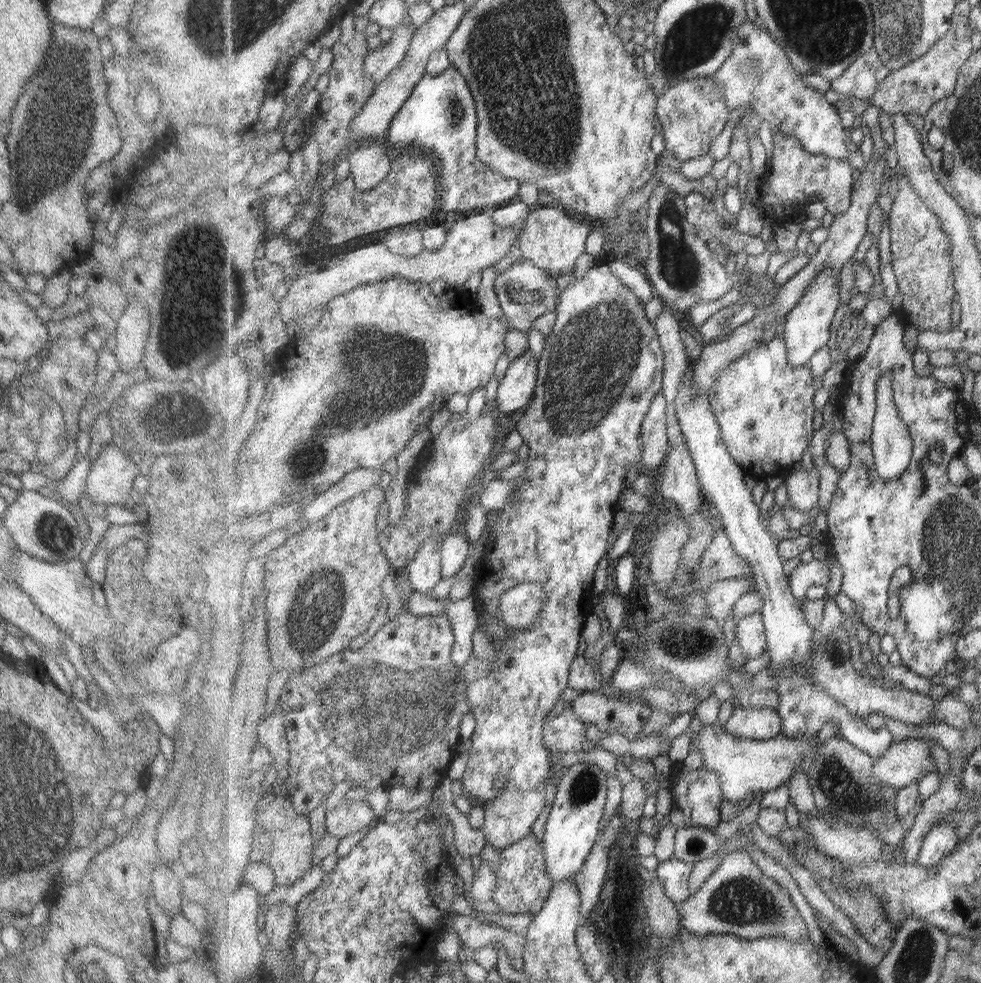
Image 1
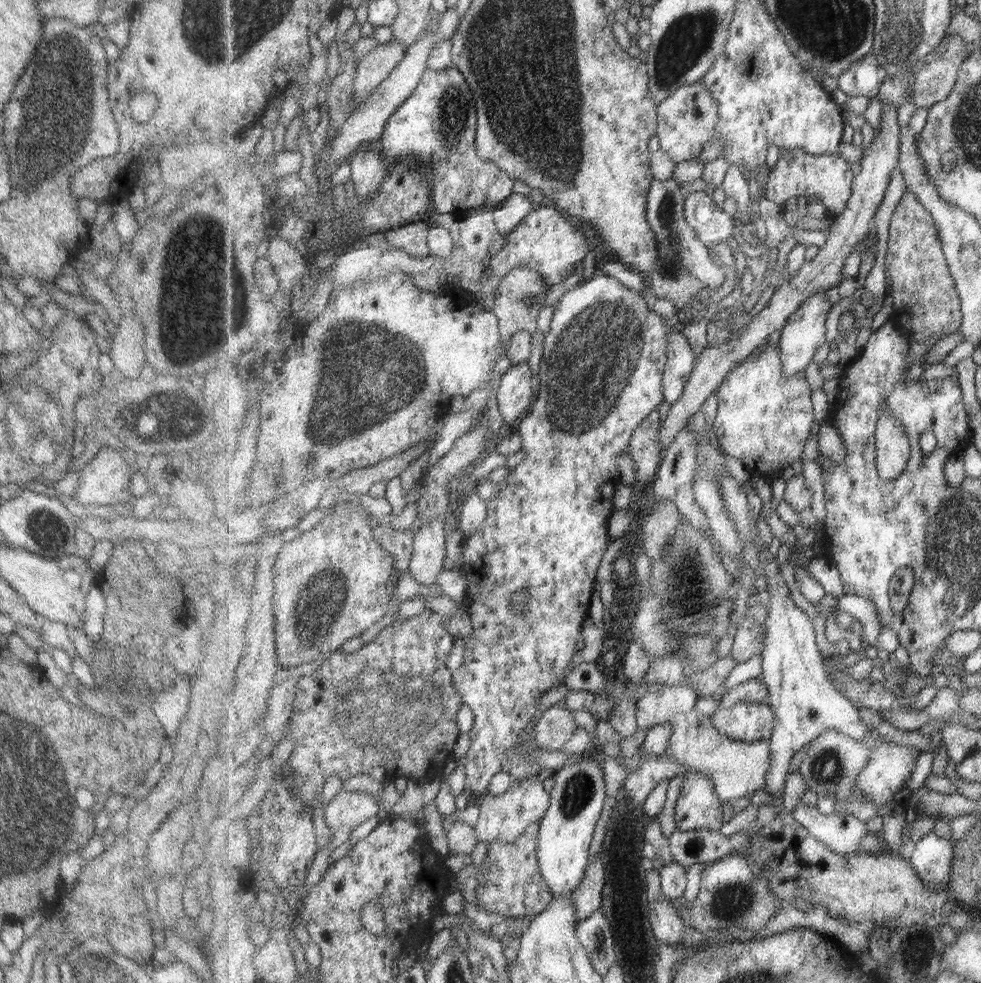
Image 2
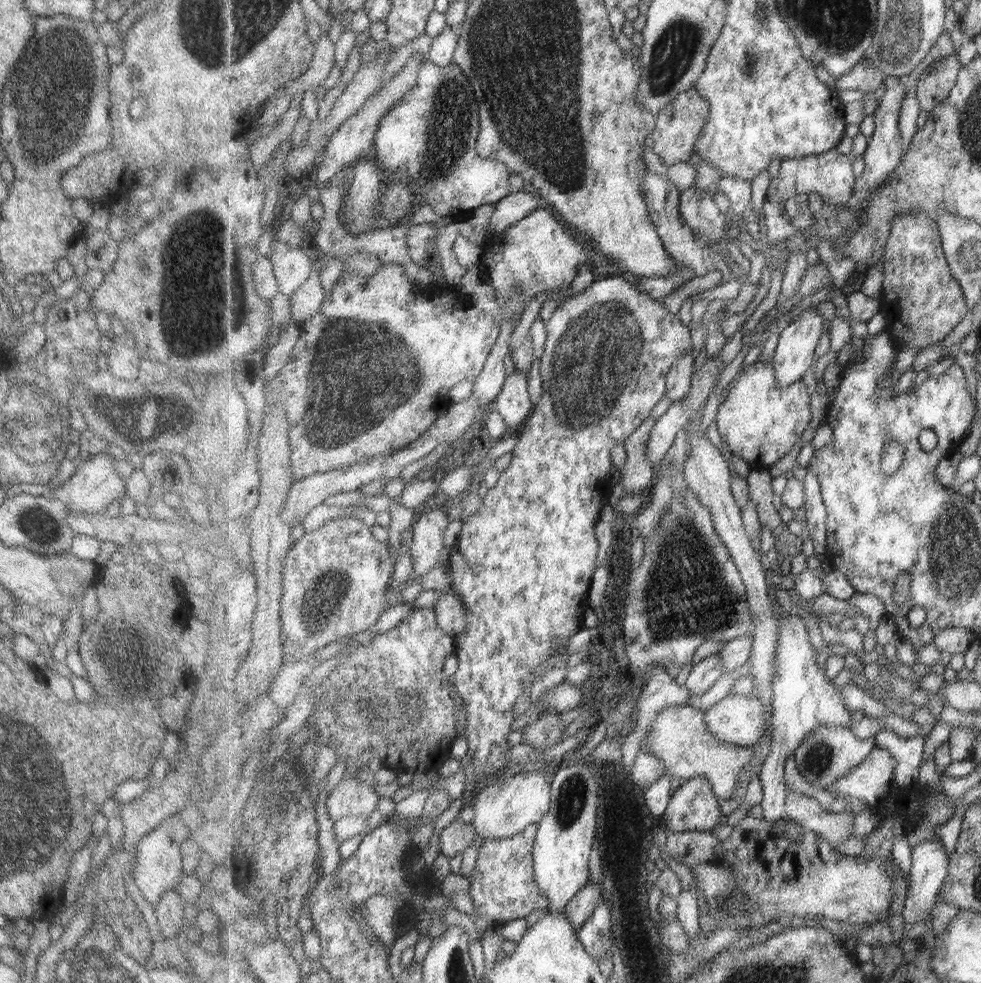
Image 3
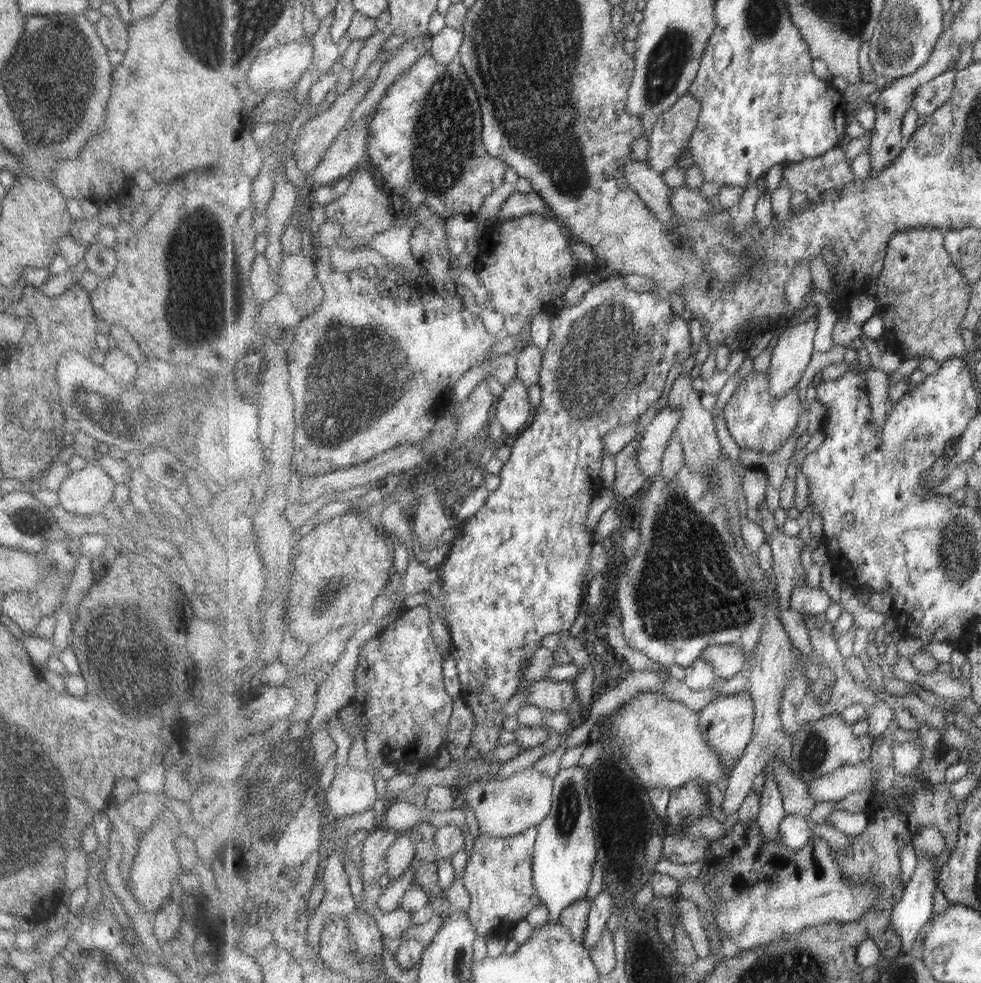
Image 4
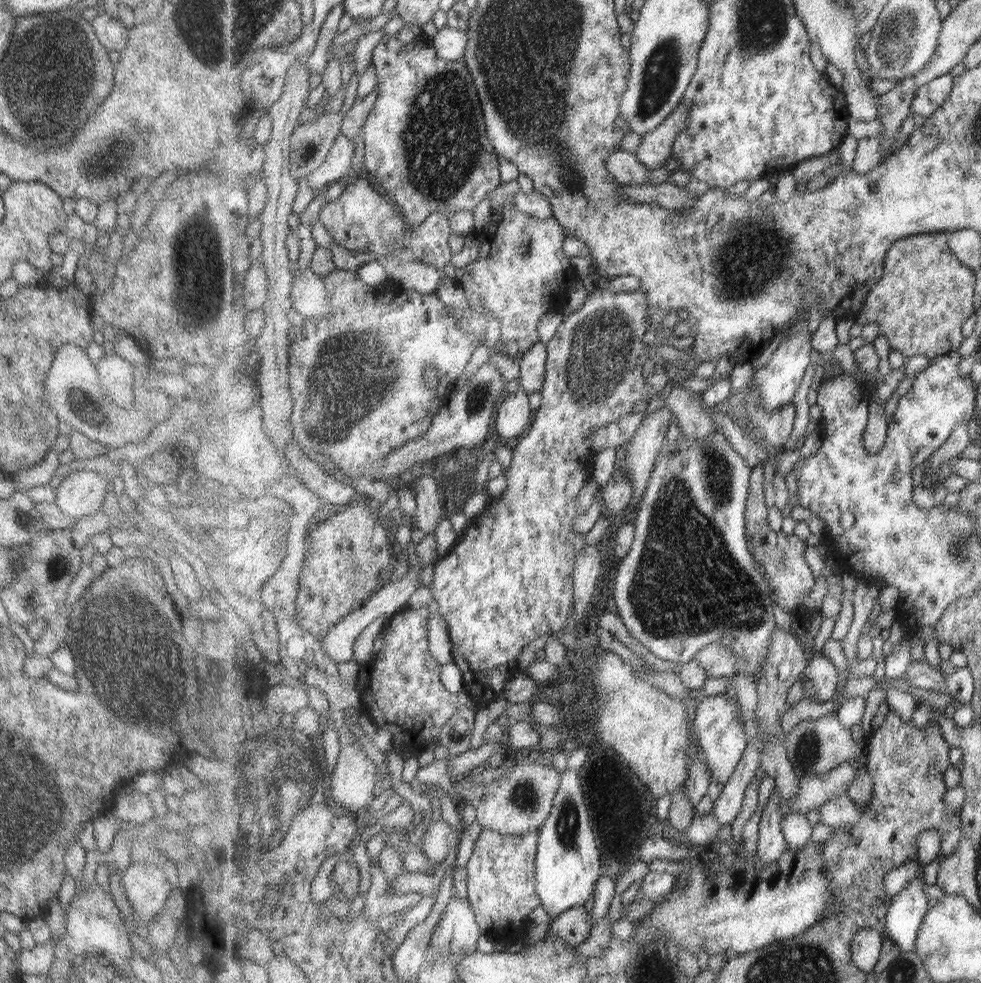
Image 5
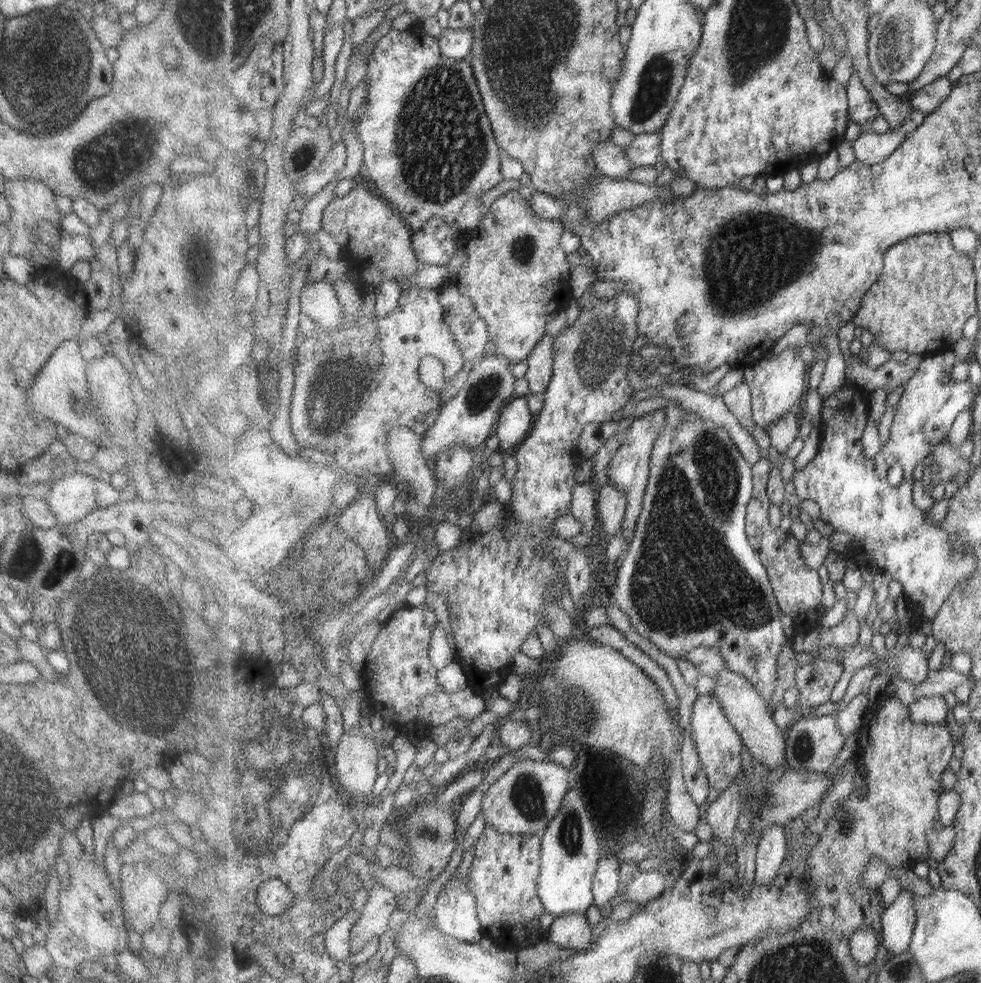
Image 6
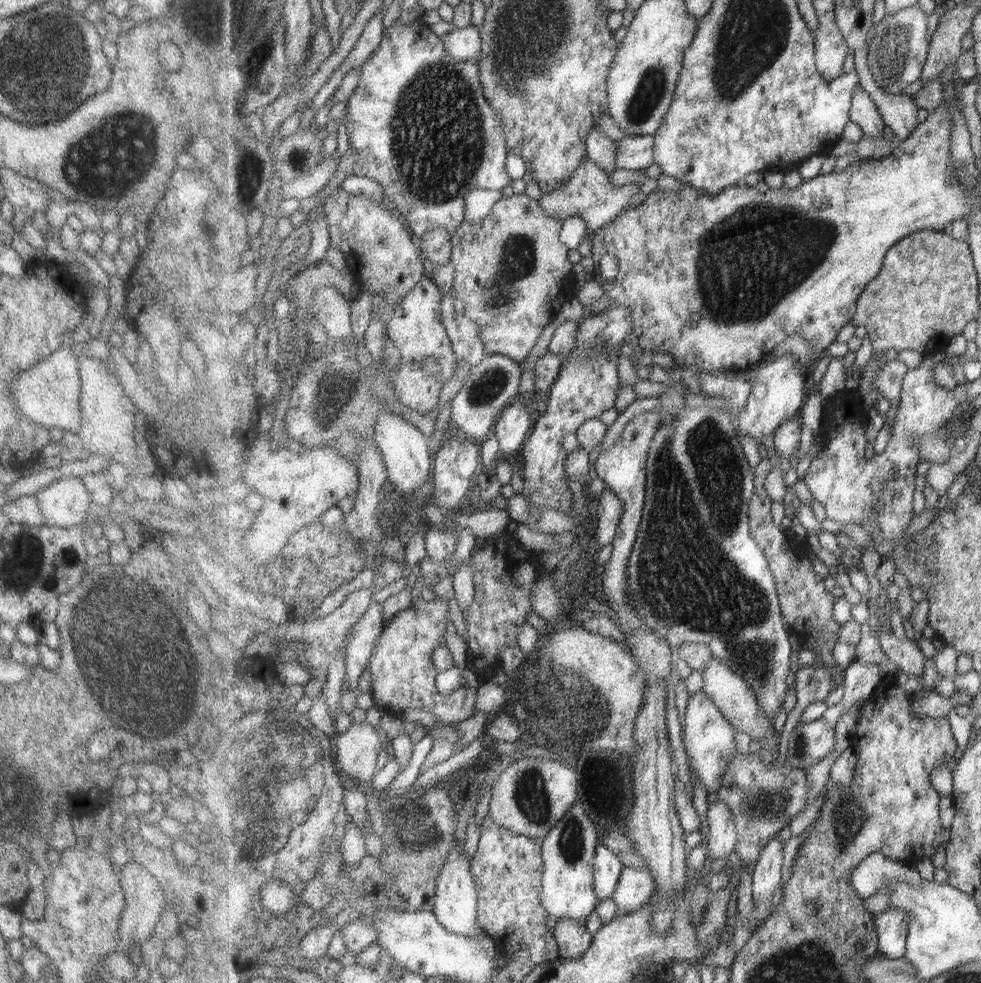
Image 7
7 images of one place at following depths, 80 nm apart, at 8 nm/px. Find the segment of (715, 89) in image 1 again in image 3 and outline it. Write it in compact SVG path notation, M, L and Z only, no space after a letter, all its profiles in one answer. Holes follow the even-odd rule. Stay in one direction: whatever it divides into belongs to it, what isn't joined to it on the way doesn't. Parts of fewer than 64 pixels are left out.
M694 85L693 88L680 92L671 103L659 111L656 130L652 132L653 151L666 167L688 161L693 154L697 153L698 138L704 134L710 110L712 106L709 101Z

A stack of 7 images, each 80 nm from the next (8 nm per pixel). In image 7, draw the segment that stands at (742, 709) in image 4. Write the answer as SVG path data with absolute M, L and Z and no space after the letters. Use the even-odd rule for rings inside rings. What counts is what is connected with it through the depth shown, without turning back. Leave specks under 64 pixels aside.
M704 690L697 691L688 699L683 722L684 750L688 755L690 766L709 792L718 792L723 787L729 761L737 755L736 731L733 724L725 718L715 701L709 698Z

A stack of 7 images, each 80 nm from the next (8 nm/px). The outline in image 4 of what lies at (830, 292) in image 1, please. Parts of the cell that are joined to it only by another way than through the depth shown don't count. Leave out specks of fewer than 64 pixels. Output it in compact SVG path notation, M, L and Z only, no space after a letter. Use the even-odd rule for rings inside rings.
M817 317L787 329L771 350L767 370L773 398L785 398L801 382L816 351Z

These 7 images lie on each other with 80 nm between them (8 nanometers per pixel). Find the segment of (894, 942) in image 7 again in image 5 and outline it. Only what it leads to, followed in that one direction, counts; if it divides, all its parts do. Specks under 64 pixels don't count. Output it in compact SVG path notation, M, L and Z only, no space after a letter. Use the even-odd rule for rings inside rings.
M918 875L893 898L886 916L886 929L902 952L916 950L917 939L932 902L925 894L925 876Z

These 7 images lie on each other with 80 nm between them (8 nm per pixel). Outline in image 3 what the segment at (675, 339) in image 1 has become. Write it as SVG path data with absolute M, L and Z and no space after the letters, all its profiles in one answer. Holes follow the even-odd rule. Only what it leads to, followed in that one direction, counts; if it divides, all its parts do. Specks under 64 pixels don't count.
M691 351L681 355L672 362L671 370L667 375L667 392L673 403L685 400L692 385L692 376L695 372L695 358Z

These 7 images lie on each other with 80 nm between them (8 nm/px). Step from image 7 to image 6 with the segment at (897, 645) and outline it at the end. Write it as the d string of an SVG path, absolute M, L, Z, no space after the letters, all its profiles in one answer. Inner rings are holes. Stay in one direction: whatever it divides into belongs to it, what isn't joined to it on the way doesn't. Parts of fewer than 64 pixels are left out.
M893 646L889 649L889 655L895 656L899 661L899 675L901 679L909 681L916 685L925 682L931 674L929 660L922 648L905 647L895 649Z

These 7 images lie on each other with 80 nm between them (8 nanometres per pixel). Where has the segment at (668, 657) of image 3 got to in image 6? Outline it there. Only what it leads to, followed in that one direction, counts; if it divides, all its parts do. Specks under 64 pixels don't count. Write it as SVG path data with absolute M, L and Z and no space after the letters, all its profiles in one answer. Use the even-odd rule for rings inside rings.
M692 414L692 418L683 416L682 423L675 429L666 427L654 446L650 479L644 496L644 506L640 519L637 521L636 534L632 536L631 544L628 551L623 555L622 563L616 568L617 575L611 594L612 600L623 613L627 614L636 632L655 644L660 651L678 660L687 658L688 654L698 646L720 648L727 659L728 668L748 678L768 701L772 698L773 691L776 691L776 682L780 670L779 658L781 651L784 650L784 644L787 643L787 636L785 636L785 628L783 628L783 622L781 622L782 608L772 587L768 568L765 568L764 561L753 549L753 544L749 541L746 531L748 504L754 498L754 472L752 468L753 464L737 448L728 429L718 422L715 424L708 418Z

